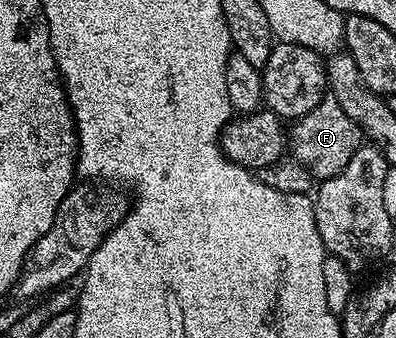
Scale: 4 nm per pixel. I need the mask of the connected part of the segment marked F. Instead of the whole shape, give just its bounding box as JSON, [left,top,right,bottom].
[289,95,364,179]

